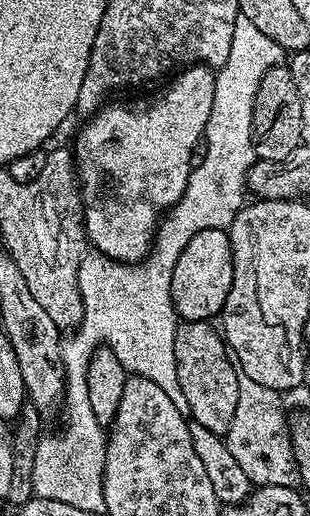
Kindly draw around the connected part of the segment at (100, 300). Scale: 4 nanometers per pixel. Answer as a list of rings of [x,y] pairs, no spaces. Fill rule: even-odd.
[[[240,16],[235,20],[235,36],[231,40],[231,52],[227,56],[227,64],[223,64],[216,71],[215,96],[211,100],[211,116],[207,116],[207,128],[203,139],[205,159],[202,162],[200,159],[190,170],[183,196],[162,217],[157,232],[153,235],[153,246],[149,249],[149,255],[132,264],[119,262],[116,258],[108,258],[95,249],[90,249],[83,256],[77,277],[82,300],[81,321],[75,332],[70,333],[61,343],[61,355],[65,365],[63,395],[65,435],[62,436],[61,442],[57,443],[53,443],[49,436],[42,437],[39,448],[35,452],[37,486],[41,486],[41,498],[51,500],[69,498],[69,474],[73,474],[73,494],[77,494],[81,486],[97,486],[97,474],[105,474],[107,434],[104,429],[95,428],[87,392],[88,364],[98,347],[108,347],[130,375],[151,380],[151,384],[159,384],[159,388],[167,392],[175,408],[179,408],[179,412],[183,415],[189,414],[187,396],[183,396],[183,388],[179,388],[179,372],[175,364],[175,332],[179,319],[177,309],[171,300],[171,274],[175,272],[175,264],[178,263],[183,248],[187,248],[191,236],[195,236],[195,232],[203,232],[207,228],[226,229],[233,223],[241,207],[246,205],[249,169],[253,167],[255,161],[253,153],[255,96],[259,92],[259,80],[263,80],[263,76],[271,68],[282,65],[281,57],[283,57],[281,46],[265,36],[263,32],[259,32],[250,20]]]

